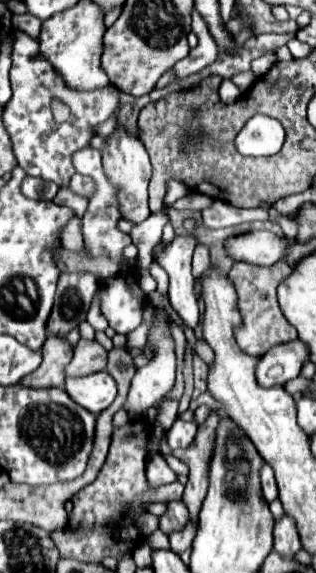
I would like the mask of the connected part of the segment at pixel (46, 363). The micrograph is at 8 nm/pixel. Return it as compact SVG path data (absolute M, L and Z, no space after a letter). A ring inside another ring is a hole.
M49 336L45 340L45 350L41 350L41 352L43 352L41 366L35 372L27 374L19 384L25 388L35 388L35 390L63 386L63 382L65 382L63 370L65 370L67 362L71 360L73 348L67 344L67 340Z

